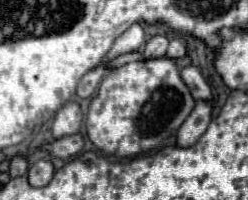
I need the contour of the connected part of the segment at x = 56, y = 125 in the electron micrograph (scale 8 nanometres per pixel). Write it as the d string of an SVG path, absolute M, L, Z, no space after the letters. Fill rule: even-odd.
M68 102L54 116L52 136L62 138L68 134L76 134L80 130L80 124L82 124L82 112L80 112L78 102Z

